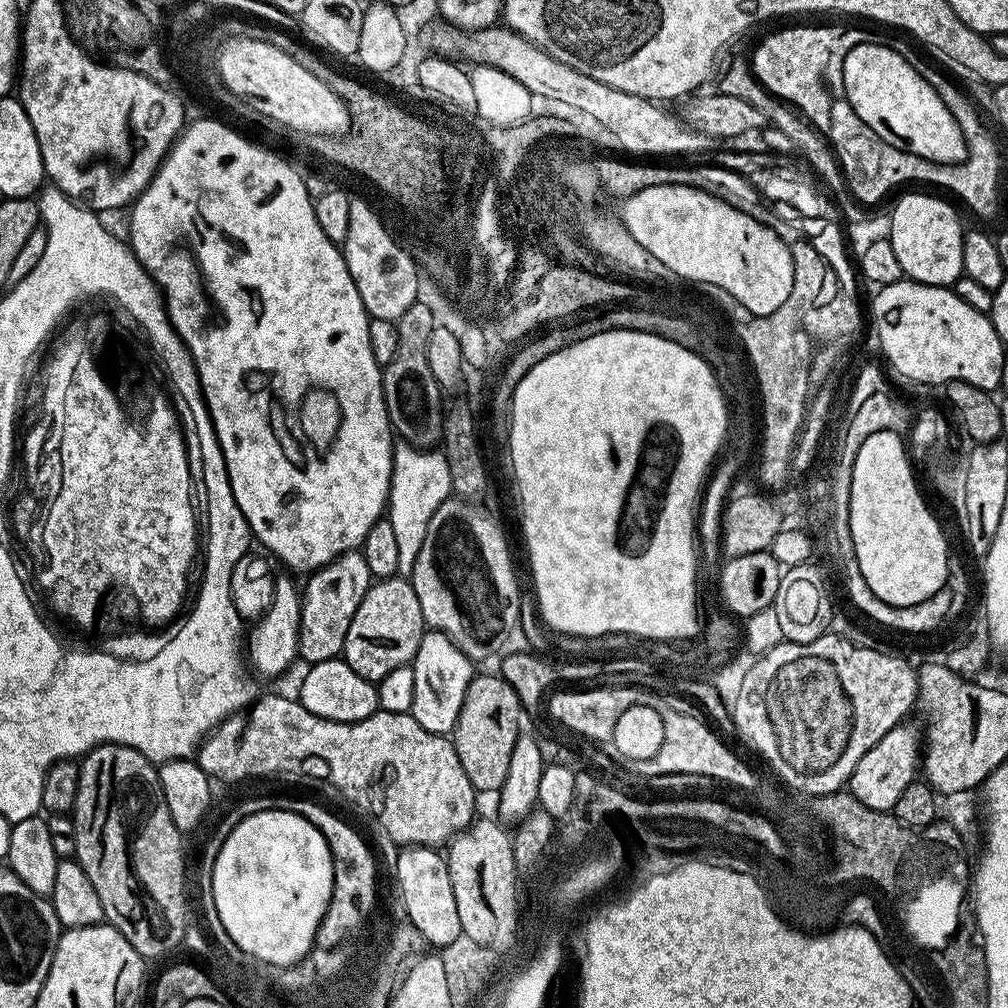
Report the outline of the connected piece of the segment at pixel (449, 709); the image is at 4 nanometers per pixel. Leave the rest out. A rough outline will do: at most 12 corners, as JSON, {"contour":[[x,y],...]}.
{"contour":[[425,631],[410,714],[451,733],[474,675],[449,636]]}

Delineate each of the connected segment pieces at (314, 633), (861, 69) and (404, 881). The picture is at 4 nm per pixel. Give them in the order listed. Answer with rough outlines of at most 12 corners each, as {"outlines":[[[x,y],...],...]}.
{"outlines":[[[363,551],[307,577],[298,656],[335,660],[374,582]],[[879,42],[844,59],[842,92],[890,146],[935,164],[968,147],[927,75]],[[403,847],[406,920],[443,950],[462,935],[447,859]]]}

